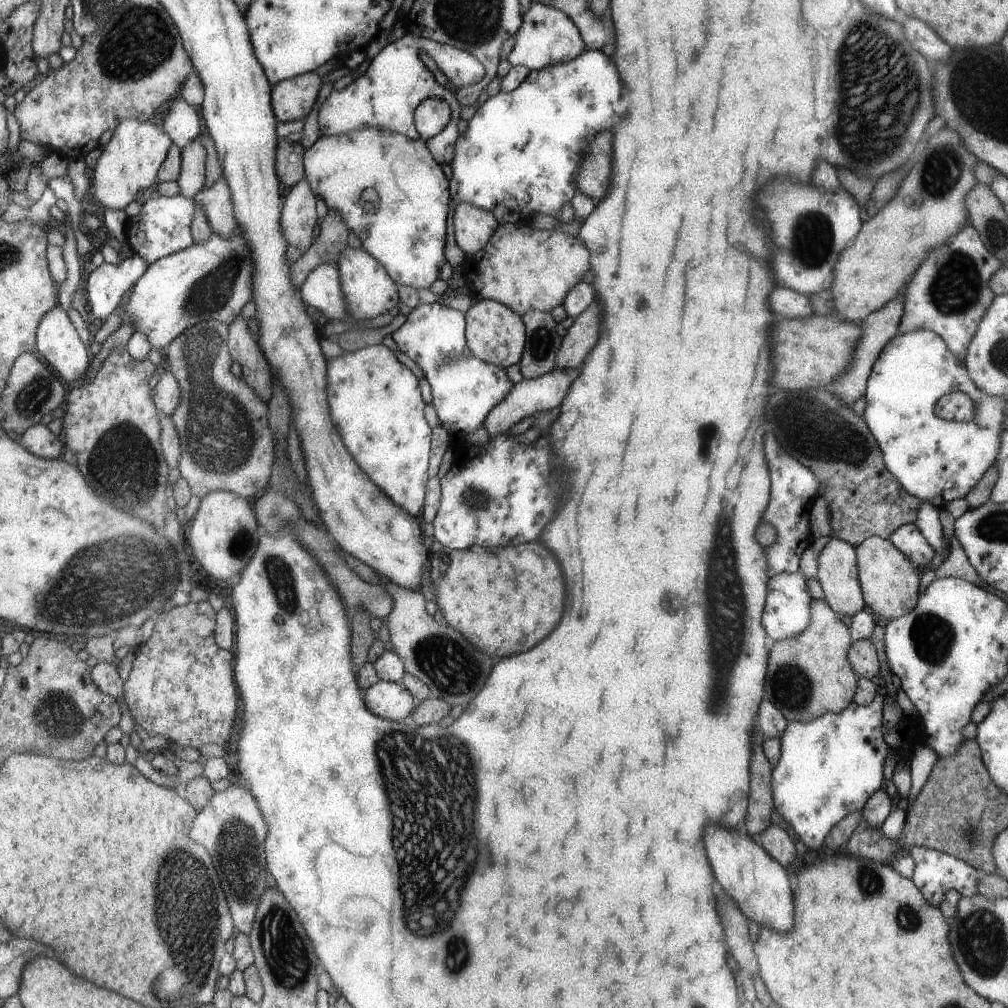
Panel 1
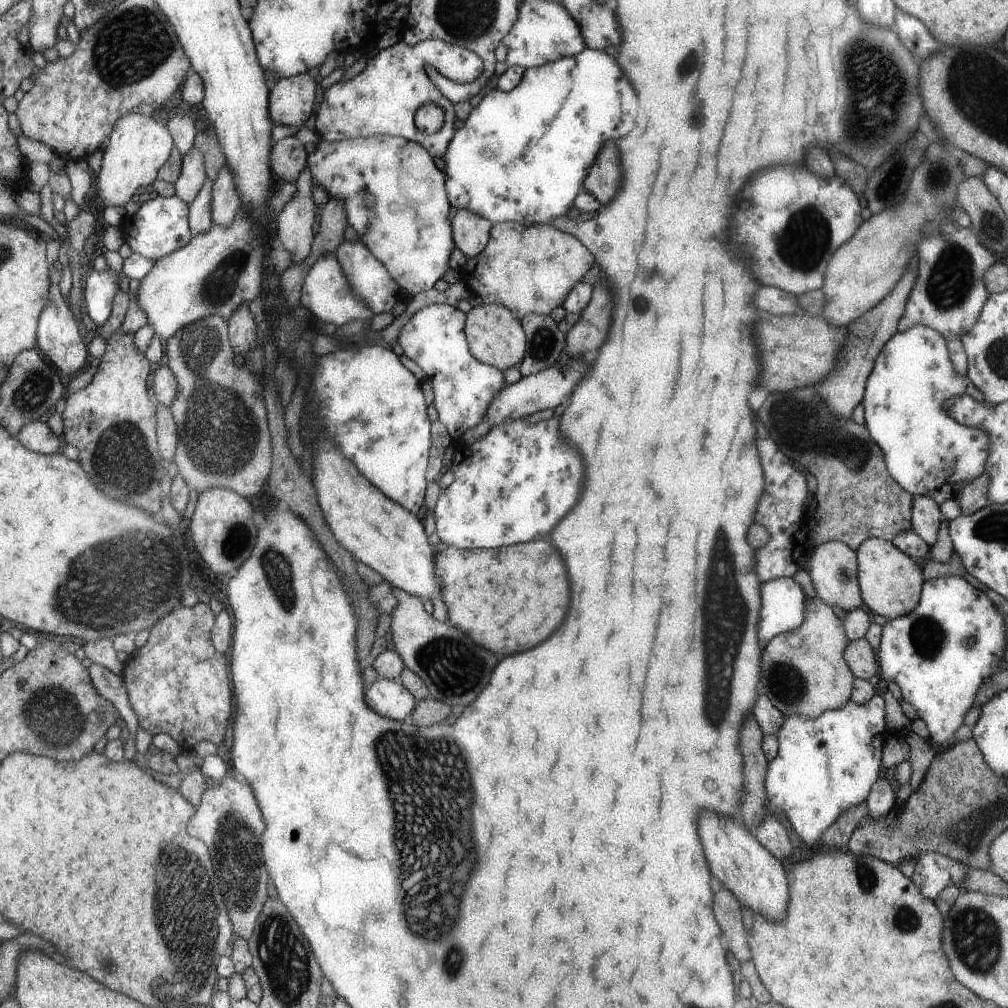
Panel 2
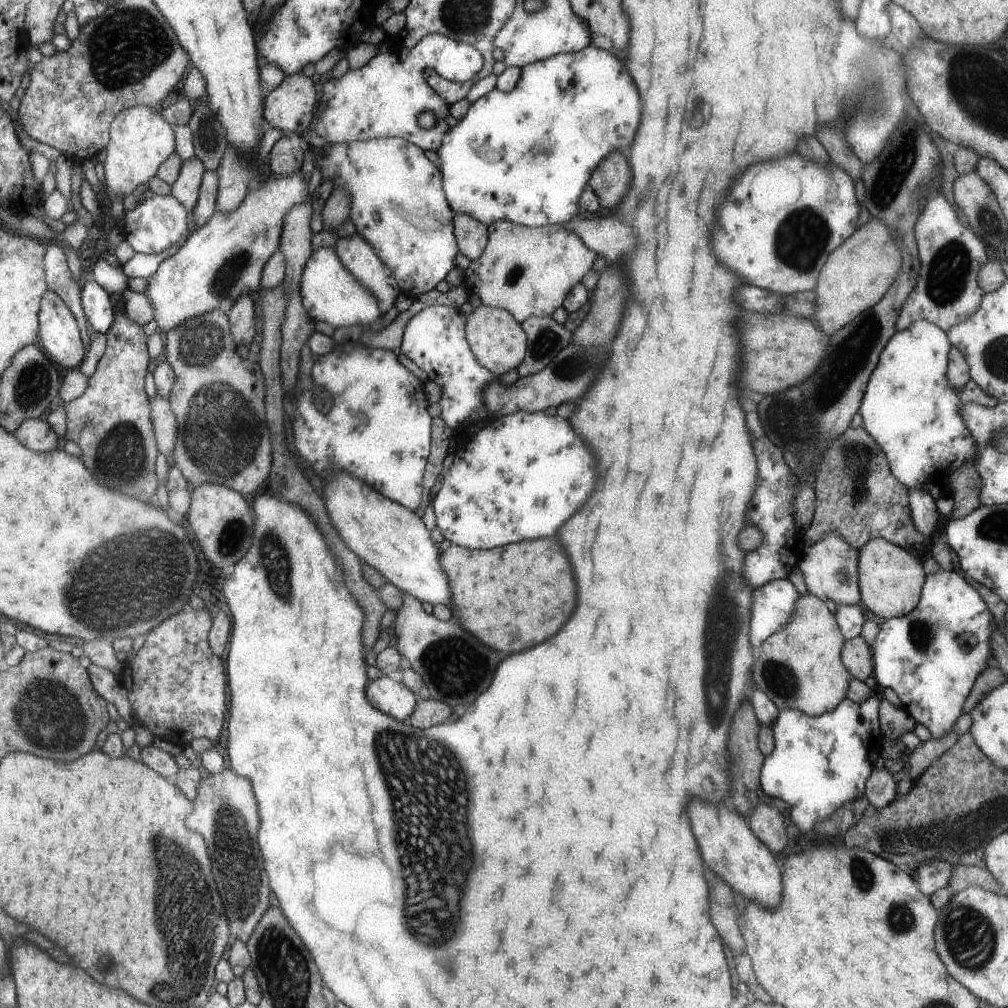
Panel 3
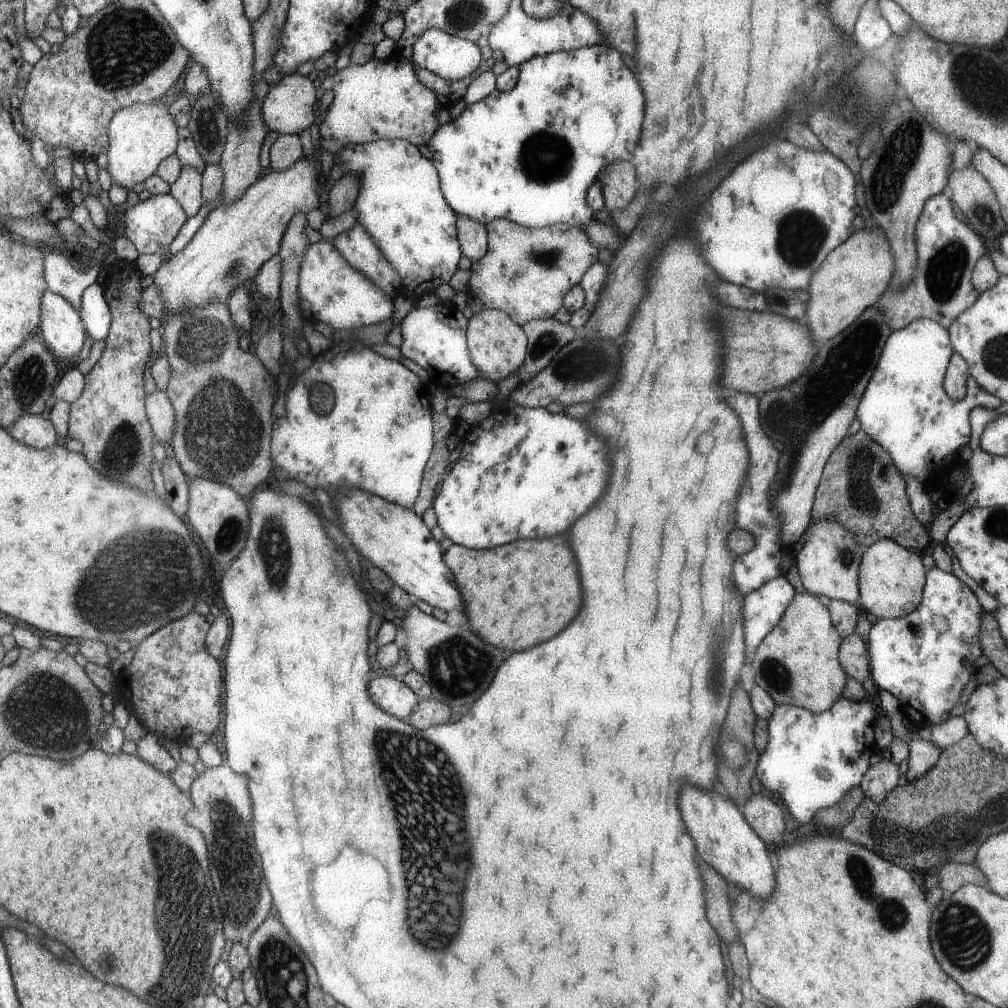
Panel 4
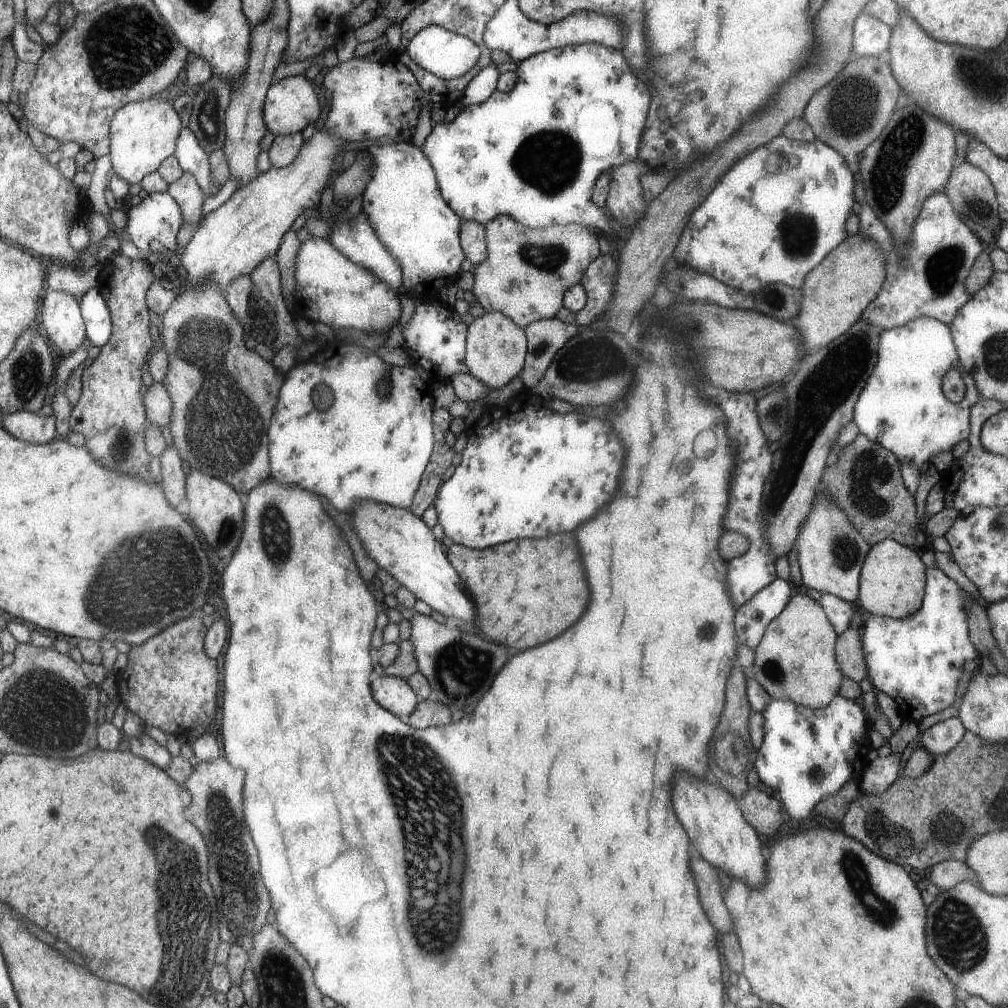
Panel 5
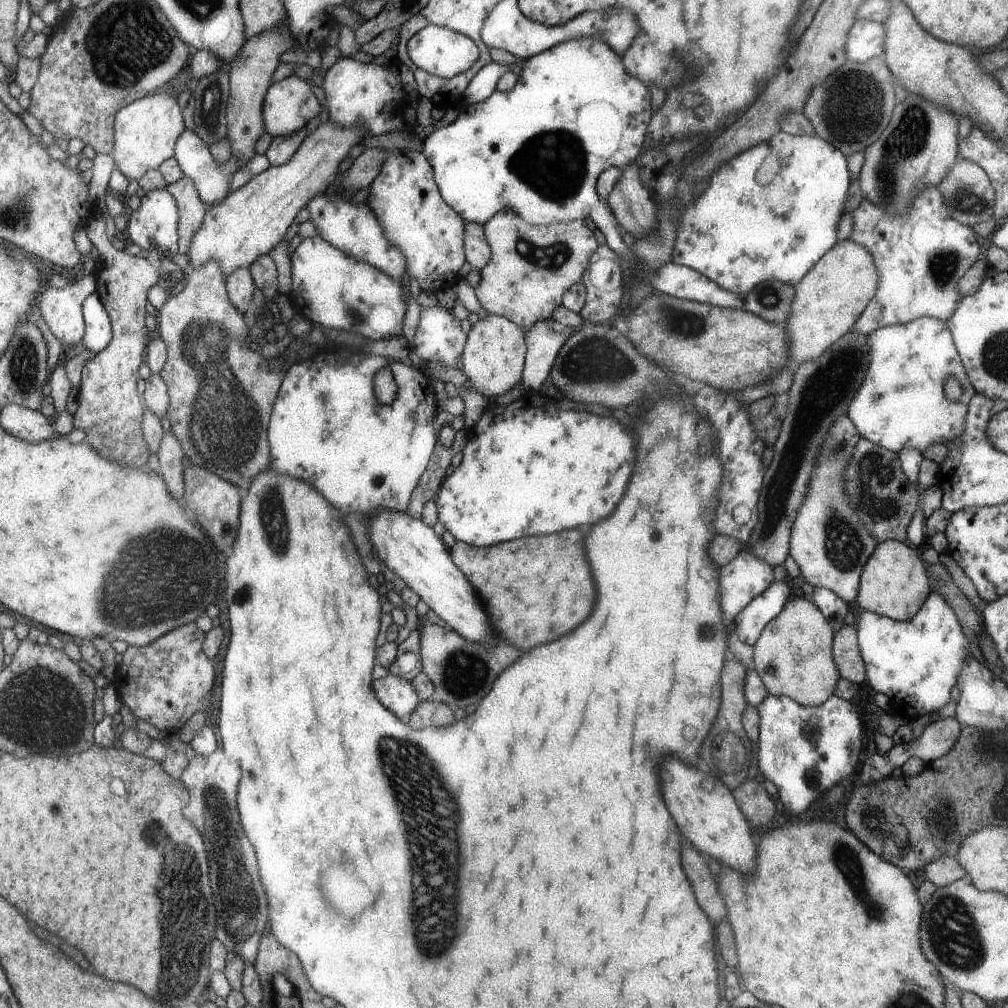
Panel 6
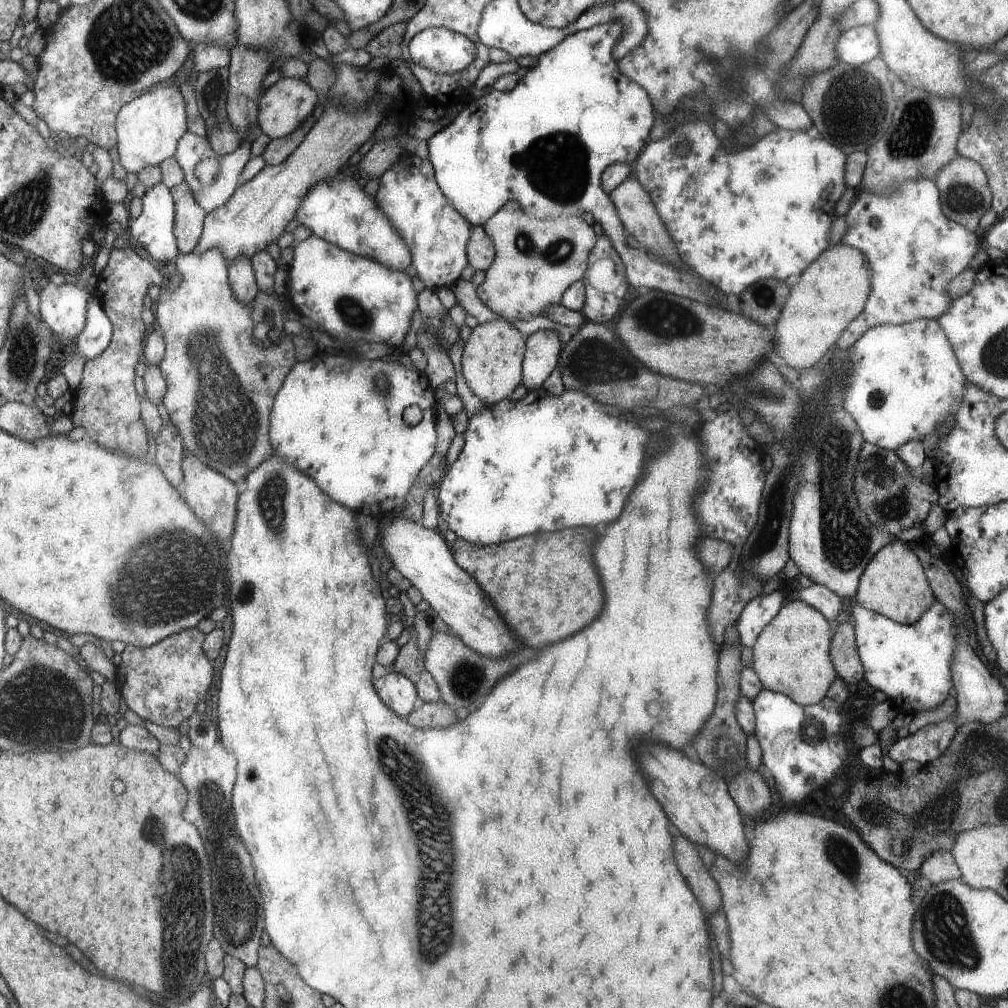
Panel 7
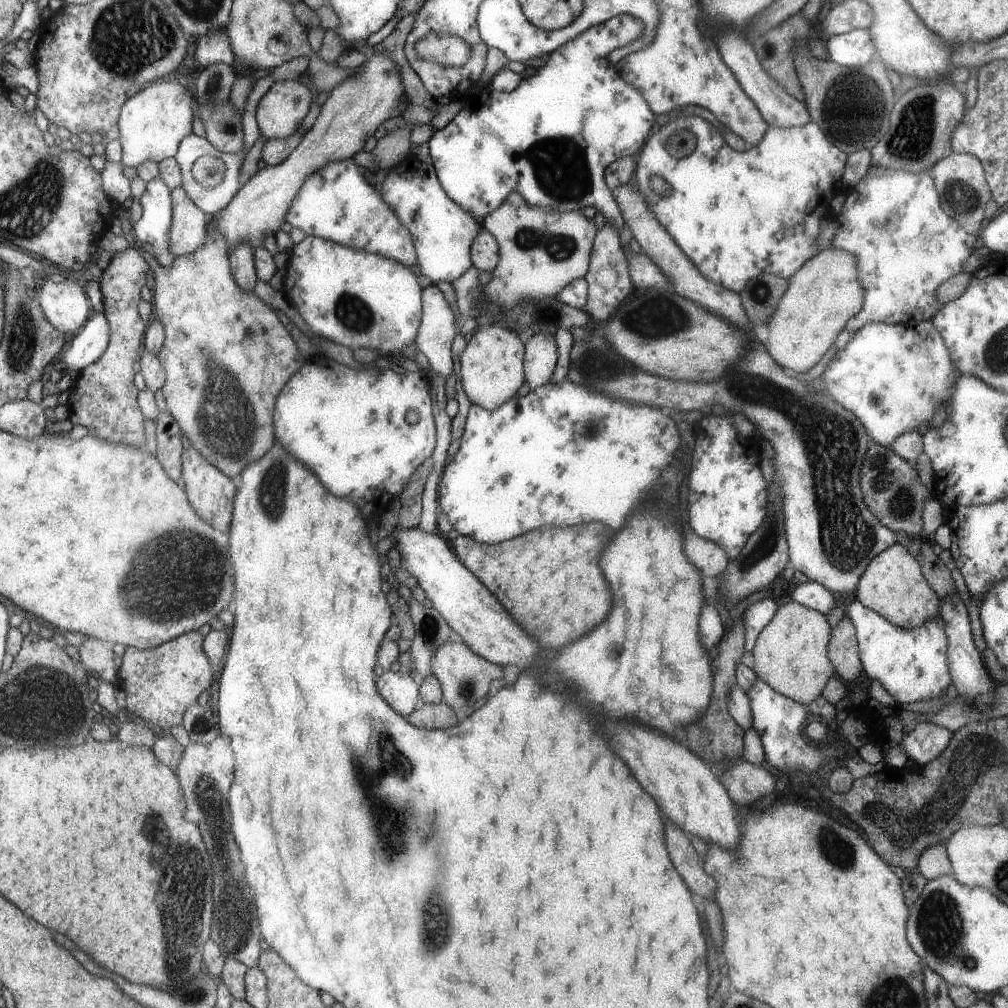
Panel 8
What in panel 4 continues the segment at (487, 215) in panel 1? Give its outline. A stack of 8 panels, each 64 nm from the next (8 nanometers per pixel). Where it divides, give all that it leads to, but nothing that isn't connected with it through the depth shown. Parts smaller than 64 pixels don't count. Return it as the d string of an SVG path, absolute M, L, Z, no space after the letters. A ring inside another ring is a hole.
M458 218L458 237L462 255L470 261L478 261L486 253L486 227L476 219Z

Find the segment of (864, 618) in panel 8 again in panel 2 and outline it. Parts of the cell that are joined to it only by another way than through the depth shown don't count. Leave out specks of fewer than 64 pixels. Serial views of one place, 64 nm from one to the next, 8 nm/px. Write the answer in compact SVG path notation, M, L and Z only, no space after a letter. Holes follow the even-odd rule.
M941 576L927 580L924 591L916 606L909 614L889 619L882 626L879 636L879 676L885 682L895 682L901 698L907 700L923 720L928 732L928 742L938 746L951 746L955 730L963 724L971 708L971 696L983 678L995 672L999 652L1005 646L1005 624L995 612L993 604L985 594L959 576Z

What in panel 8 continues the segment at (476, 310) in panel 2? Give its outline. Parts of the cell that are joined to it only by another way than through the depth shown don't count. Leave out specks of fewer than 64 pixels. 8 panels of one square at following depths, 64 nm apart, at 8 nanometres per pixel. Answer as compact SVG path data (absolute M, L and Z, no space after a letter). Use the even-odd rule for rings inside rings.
M490 323L483 328L476 327L471 339L460 354L460 368L457 375L471 405L483 410L495 410L503 402L515 397L519 386L525 380L525 343L524 339L499 323Z

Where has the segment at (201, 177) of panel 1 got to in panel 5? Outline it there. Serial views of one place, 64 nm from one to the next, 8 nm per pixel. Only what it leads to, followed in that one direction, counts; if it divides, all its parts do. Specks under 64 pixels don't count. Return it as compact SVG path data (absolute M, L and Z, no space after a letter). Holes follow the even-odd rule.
M184 172L177 181L168 184L167 194L170 194L182 210L182 224L193 224L199 220L204 194L191 172Z

